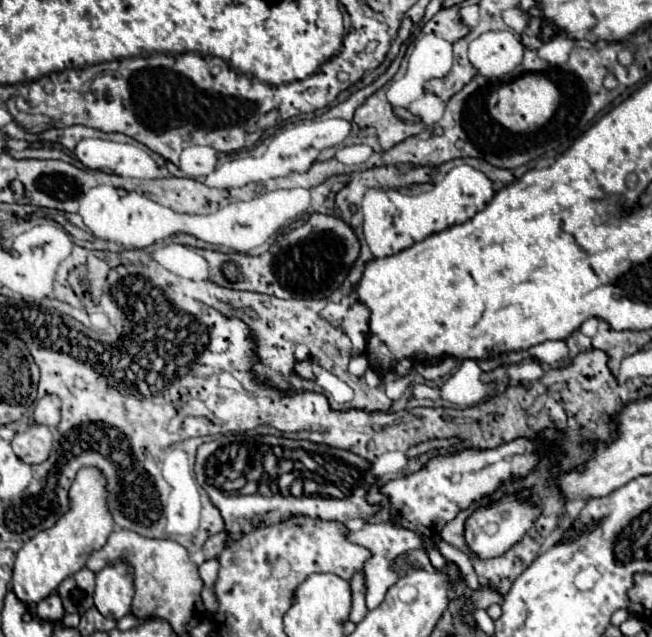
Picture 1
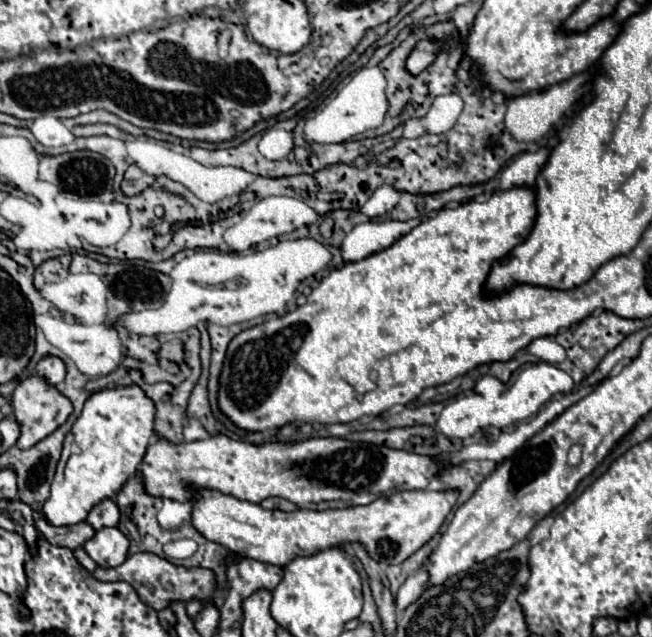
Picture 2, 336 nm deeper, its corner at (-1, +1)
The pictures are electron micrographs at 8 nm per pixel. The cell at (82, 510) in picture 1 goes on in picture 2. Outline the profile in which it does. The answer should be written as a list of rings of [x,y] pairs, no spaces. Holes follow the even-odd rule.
[[[137,384],[93,392],[65,440],[63,456],[69,458],[53,478],[51,496],[43,506],[45,518],[53,526],[73,526],[87,518],[95,502],[119,492],[127,478],[135,474],[135,466],[139,466],[139,458],[143,458],[143,450],[155,434],[153,420],[155,404]],[[71,442],[81,448],[81,454],[71,452]]]

